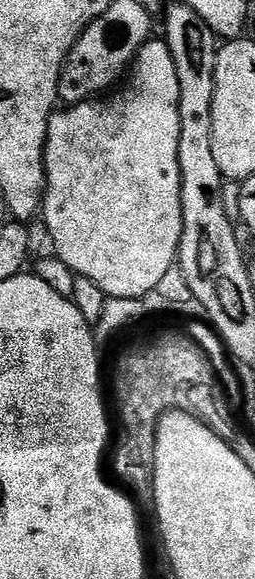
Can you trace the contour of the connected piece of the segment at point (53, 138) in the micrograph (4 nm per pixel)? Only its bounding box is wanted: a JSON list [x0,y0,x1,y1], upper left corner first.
[43,40,183,299]

